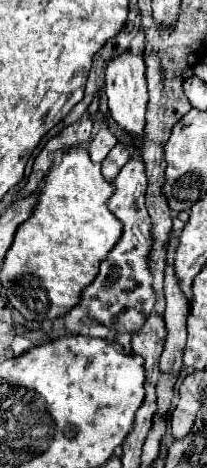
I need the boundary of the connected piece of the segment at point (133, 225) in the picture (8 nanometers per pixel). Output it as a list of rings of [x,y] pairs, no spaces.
[[[133,156],[113,180],[115,194],[109,198],[109,210],[123,222],[123,236],[109,252],[107,260],[101,264],[97,278],[83,290],[81,302],[89,304],[89,316],[99,320],[103,326],[109,326],[117,332],[137,332],[155,304],[155,292],[151,288],[151,270],[149,270],[149,250],[151,250],[151,222],[145,208],[145,164],[139,156]]]

